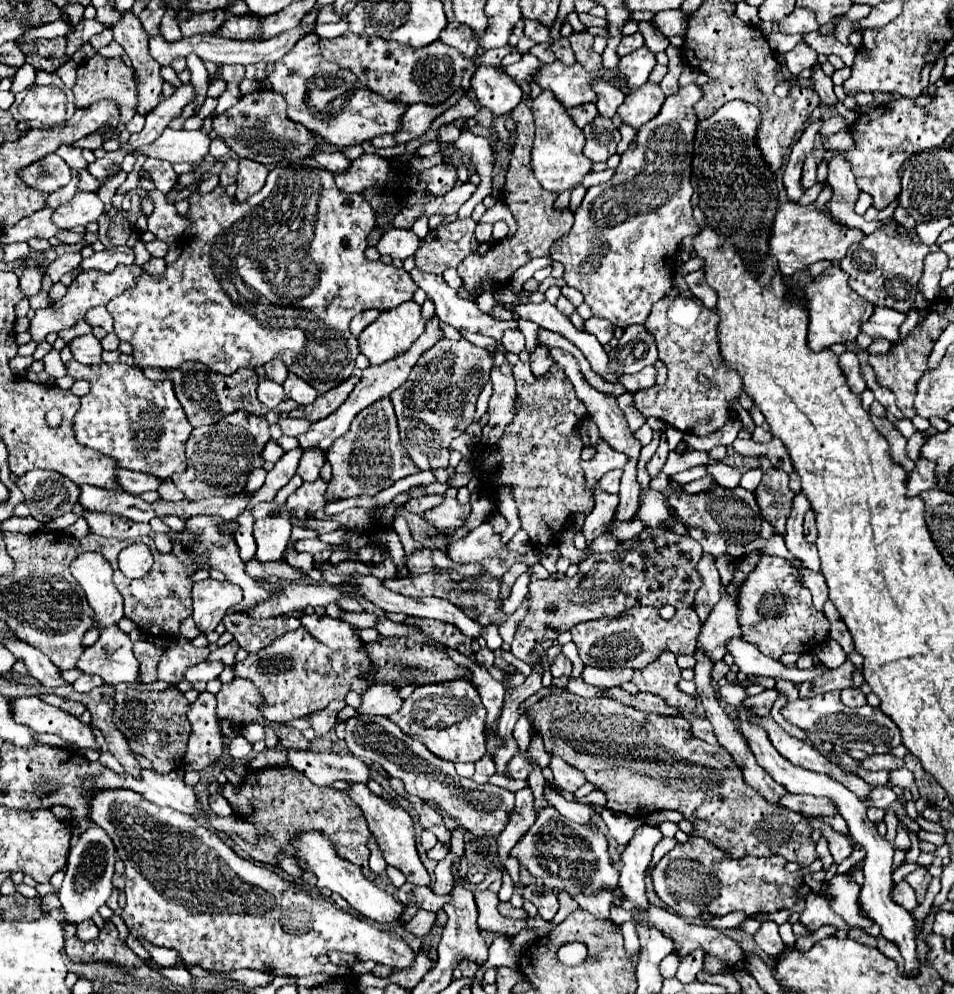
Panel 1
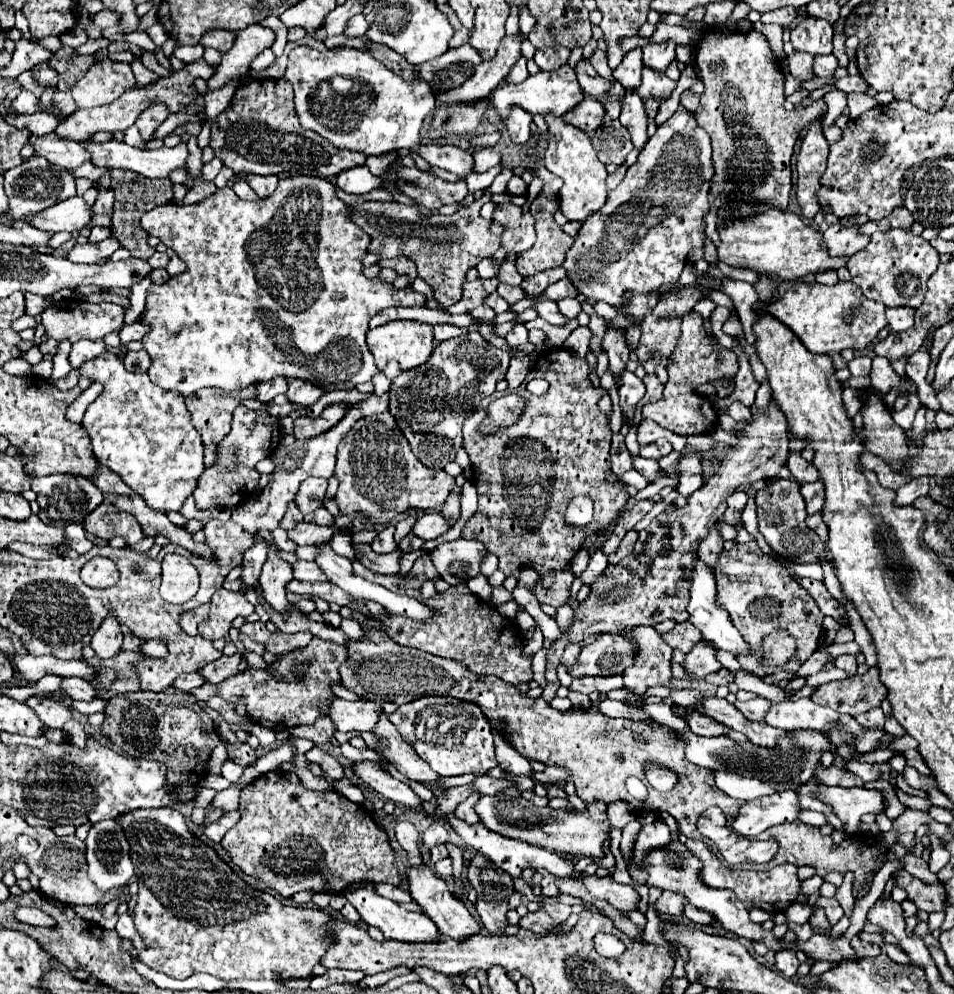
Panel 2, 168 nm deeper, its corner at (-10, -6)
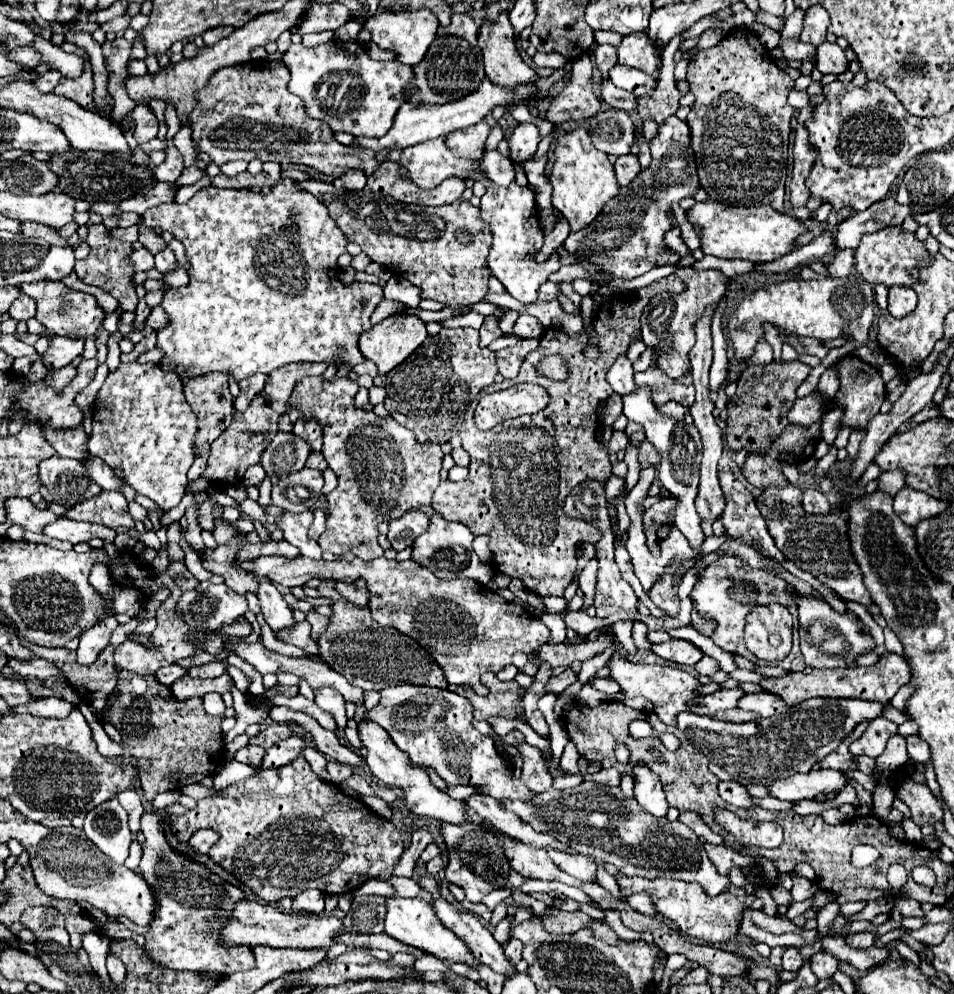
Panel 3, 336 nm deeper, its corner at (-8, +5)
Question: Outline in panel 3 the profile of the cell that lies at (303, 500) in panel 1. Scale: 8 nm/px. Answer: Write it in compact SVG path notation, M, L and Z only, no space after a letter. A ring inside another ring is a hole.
M314 508L312 514L314 514L314 520L312 520L312 526L310 526L308 536L312 536L316 540L326 530L326 512L322 508Z

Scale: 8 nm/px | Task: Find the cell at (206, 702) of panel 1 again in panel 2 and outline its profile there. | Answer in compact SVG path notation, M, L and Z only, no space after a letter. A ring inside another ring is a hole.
M242 743L242 745L228 745L228 757L240 767L248 767L258 759L258 753L248 743Z

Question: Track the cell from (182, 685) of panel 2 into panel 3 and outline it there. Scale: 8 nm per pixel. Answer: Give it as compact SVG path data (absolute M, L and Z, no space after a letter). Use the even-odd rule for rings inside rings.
M178 664L160 668L160 670L156 672L158 682L162 682L162 684L166 684L166 686L170 686L174 680L178 680L178 678L182 678L182 676L186 676L186 668L184 668L184 666L178 666Z

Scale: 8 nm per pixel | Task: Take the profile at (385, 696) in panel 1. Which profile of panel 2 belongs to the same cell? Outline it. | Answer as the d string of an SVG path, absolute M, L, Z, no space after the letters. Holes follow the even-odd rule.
M334 699L328 717L332 719L336 731L370 731L378 721L380 705L372 701L344 701Z

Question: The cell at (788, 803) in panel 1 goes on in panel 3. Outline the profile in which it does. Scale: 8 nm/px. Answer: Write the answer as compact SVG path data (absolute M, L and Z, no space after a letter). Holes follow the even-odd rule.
M720 782L718 784L718 792L722 796L724 802L728 804L734 804L738 808L744 808L744 810L752 810L756 808L756 802L754 802L754 796L738 782Z

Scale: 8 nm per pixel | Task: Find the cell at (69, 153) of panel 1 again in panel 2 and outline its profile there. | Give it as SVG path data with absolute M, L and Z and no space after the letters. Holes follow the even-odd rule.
M48 133L42 137L30 135L28 143L34 147L34 155L48 159L52 165L58 165L62 169L76 169L90 159L82 143L60 139L56 133Z

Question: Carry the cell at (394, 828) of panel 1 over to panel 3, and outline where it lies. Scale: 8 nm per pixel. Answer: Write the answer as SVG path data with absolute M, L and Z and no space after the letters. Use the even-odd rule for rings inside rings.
M442 896L432 900L432 908L440 922L448 926L460 940L464 940L464 944L468 944L472 954L482 964L488 964L494 972L500 972L504 976L512 976L516 972L514 966L506 960L502 946L492 938L492 932L480 922L476 914L458 910Z

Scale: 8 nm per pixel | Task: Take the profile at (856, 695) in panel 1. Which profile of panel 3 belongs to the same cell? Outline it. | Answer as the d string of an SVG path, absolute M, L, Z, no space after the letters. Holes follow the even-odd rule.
M860 724L860 728L856 728L856 732L851 732L846 738L842 740L840 745L834 752L830 752L824 760L820 760L822 768L832 768L832 770L858 770L856 762L854 762L854 754L848 750L848 746L852 744L852 740L858 740L860 734L864 732L868 724Z

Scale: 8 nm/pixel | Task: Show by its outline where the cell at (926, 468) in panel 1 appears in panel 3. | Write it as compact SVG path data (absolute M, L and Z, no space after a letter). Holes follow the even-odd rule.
M880 472L878 476L878 488L890 496L896 496L896 492L900 492L904 488L904 472Z

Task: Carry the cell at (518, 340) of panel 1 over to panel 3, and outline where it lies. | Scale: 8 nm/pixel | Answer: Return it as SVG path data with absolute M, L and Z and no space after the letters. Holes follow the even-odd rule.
M506 310L506 312L502 314L502 318L498 320L498 326L500 326L500 330L502 330L504 334L512 334L512 330L514 330L514 324L516 324L516 320L518 320L518 312Z

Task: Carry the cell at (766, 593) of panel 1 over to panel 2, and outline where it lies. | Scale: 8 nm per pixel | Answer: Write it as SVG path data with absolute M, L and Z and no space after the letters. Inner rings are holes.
M756 541L744 543L744 545L734 545L730 551L722 551L716 565L716 605L726 609L734 627L740 631L744 641L750 645L752 653L748 655L736 655L738 663L744 667L744 671L754 673L758 677L772 675L776 671L790 671L796 673L800 665L820 647L820 631L822 631L822 611L818 611L818 605L786 571L766 553L760 551ZM778 627L790 631L794 635L797 643L796 655L790 659L790 663L782 667L762 667L758 665L758 657L762 655L762 635L766 631L776 631Z

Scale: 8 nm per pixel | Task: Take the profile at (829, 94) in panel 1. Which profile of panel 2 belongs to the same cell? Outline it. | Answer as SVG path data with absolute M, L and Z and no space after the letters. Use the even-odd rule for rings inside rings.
M794 51L792 55L788 55L790 73L794 77L800 77L800 79L812 79L814 77L814 73L812 73L812 61L814 61L812 55L806 55L802 51Z

